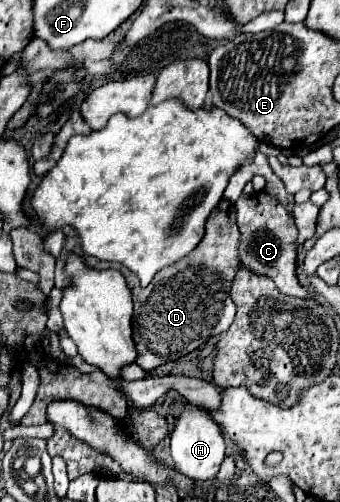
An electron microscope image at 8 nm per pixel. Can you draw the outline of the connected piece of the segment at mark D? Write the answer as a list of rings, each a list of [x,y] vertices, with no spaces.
[[[224,198],[224,200],[220,200],[218,208],[214,208],[214,212],[210,214],[202,242],[176,264],[156,272],[156,276],[152,278],[152,282],[146,288],[140,288],[138,278],[128,268],[118,266],[118,270],[126,278],[128,288],[134,294],[132,326],[134,326],[134,342],[138,348],[138,360],[136,360],[138,366],[142,366],[146,372],[150,372],[166,362],[186,356],[188,352],[200,348],[208,338],[218,336],[230,328],[234,314],[236,314],[236,306],[230,300],[230,284],[238,272],[238,254],[236,252],[238,252],[238,226],[234,220],[234,204]]]

